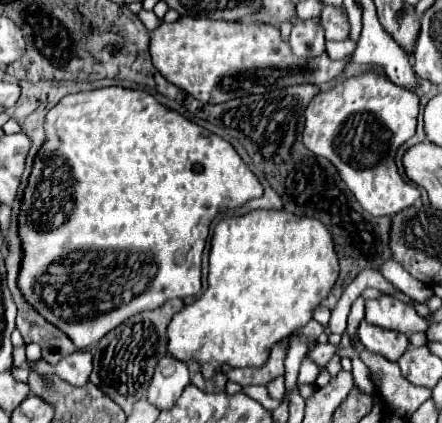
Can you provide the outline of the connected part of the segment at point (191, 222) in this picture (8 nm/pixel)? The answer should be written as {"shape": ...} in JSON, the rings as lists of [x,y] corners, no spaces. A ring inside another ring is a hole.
{"shape":[[[119,85],[101,87],[95,91],[83,91],[65,95],[45,117],[47,143],[35,157],[33,173],[23,195],[21,213],[19,213],[19,235],[23,241],[23,265],[19,273],[19,287],[25,299],[55,327],[67,333],[73,343],[83,349],[91,343],[97,343],[113,327],[123,323],[135,313],[161,307],[167,299],[189,297],[201,291],[201,257],[209,235],[209,225],[215,215],[225,207],[237,207],[253,197],[263,195],[263,183],[259,177],[243,163],[235,147],[223,137],[203,129],[201,125],[185,119],[181,113],[163,107],[151,93],[141,89],[127,89]]]}

